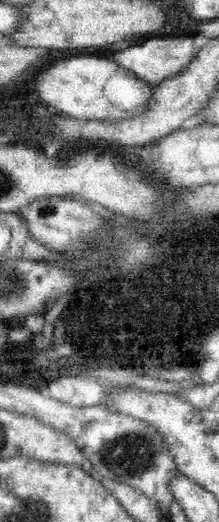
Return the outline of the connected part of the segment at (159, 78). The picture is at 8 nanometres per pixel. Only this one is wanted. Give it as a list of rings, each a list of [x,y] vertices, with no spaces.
[[[191,37],[151,39],[151,41],[145,41],[143,45],[135,45],[125,51],[117,51],[113,59],[115,59],[115,64],[121,66],[121,69],[129,70],[129,73],[139,78],[141,82],[145,81],[153,86],[159,85],[162,81],[177,77],[177,73],[181,73],[181,70],[185,69],[190,61],[193,61],[198,50],[195,42]]]

